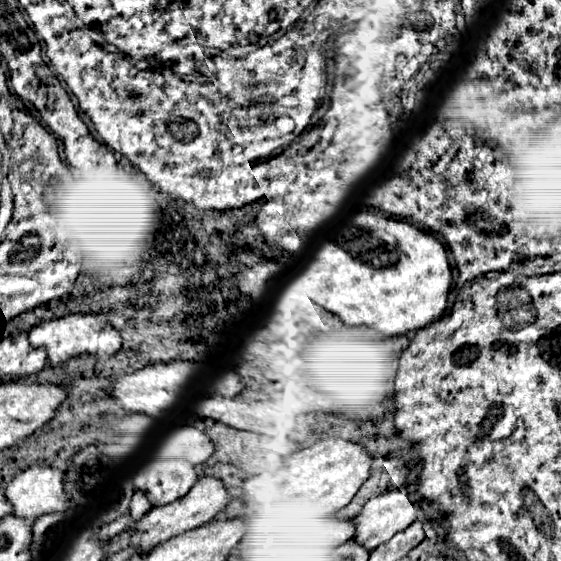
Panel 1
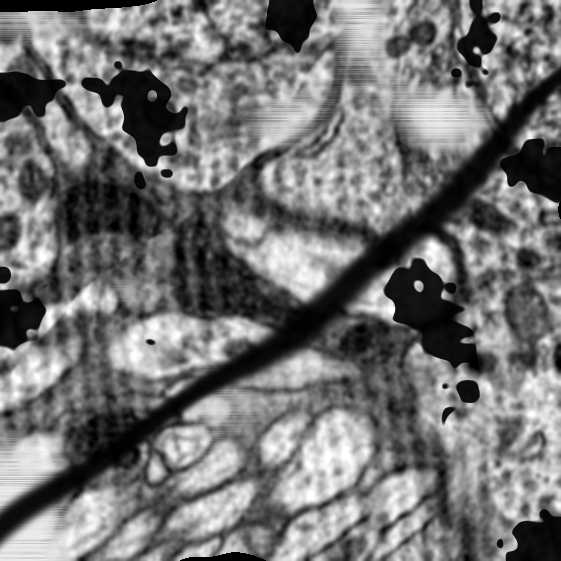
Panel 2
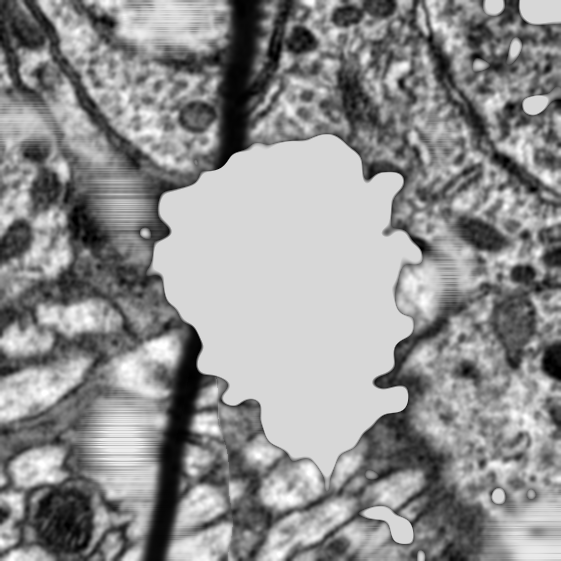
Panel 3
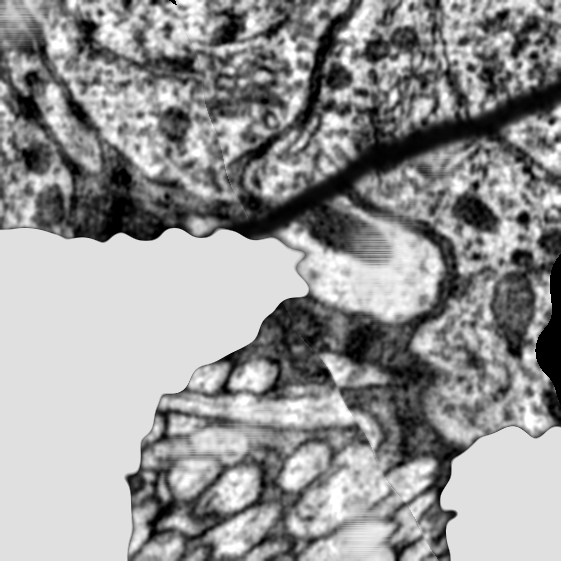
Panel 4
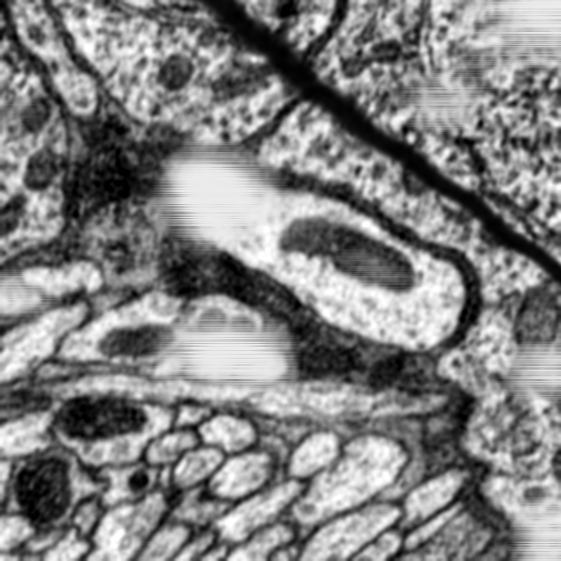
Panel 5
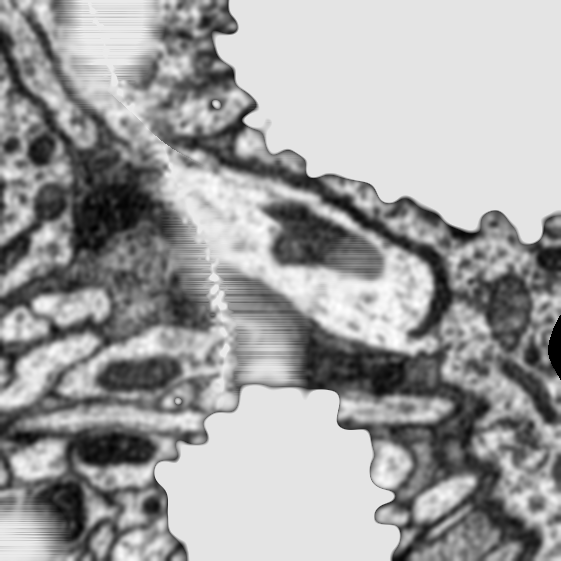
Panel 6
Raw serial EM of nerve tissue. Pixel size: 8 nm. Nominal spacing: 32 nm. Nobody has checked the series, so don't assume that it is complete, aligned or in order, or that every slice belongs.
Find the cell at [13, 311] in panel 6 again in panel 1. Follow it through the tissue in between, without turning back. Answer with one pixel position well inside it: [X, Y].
[15, 356]

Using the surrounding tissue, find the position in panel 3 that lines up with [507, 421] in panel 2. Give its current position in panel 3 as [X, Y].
[493, 421]

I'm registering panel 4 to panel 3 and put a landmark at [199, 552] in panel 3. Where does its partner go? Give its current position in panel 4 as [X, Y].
[229, 541]

